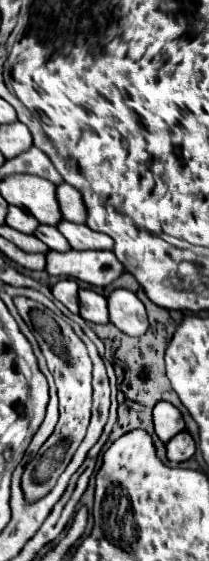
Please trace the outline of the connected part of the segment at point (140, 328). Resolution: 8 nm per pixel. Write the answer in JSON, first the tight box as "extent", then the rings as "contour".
{"extent":[108,289,150,337],"contour":[[[116,289],[108,295],[110,323],[130,337],[142,337],[150,329],[144,303],[126,289]]]}

